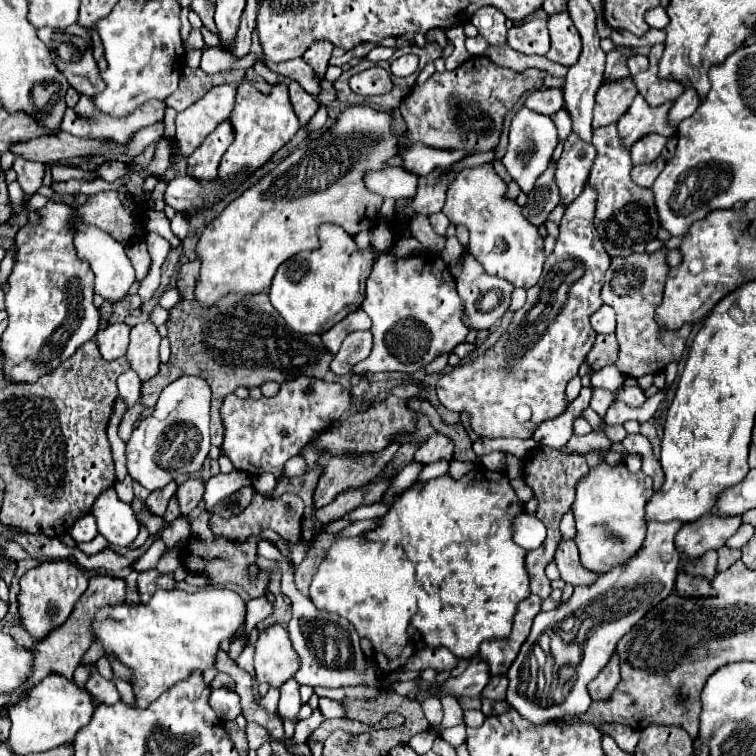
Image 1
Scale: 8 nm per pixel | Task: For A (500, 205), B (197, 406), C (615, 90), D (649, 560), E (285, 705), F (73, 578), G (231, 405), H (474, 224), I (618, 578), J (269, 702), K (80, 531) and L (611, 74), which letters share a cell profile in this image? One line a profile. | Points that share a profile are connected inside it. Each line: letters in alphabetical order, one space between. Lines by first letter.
A H
B
C
D I
E
F
G
J
K
L

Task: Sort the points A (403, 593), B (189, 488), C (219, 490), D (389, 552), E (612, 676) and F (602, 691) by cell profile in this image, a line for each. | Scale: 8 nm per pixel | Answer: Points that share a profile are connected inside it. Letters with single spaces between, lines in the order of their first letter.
A D
B
C
E F

